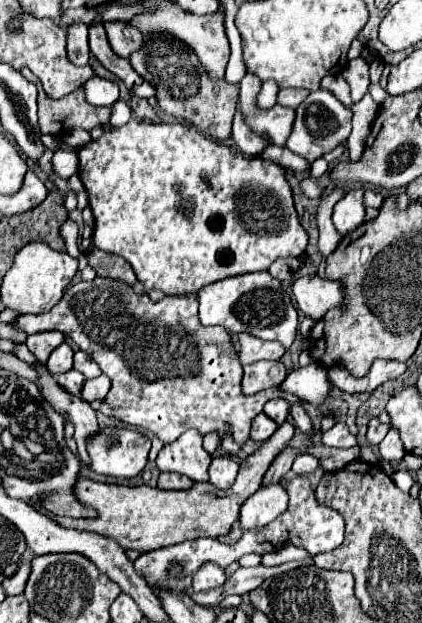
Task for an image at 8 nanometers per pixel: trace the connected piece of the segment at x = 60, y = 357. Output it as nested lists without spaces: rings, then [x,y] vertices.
[[[61,343],[49,357],[47,361],[49,365],[49,371],[53,375],[61,375],[65,371],[69,371],[73,367],[73,349],[67,345],[67,343]]]

